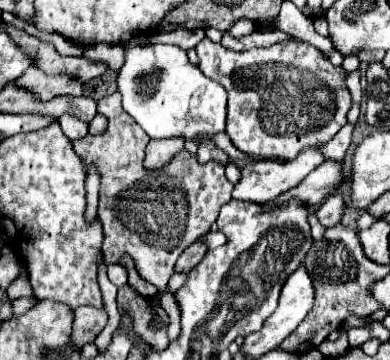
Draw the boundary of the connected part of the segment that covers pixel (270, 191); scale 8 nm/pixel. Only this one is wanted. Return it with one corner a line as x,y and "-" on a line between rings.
306,148
306,150
302,150
302,154
298,154
298,158
290,160
290,162
276,162
276,160
250,162
250,164
242,166
242,178
234,184
232,198
240,200
240,202
254,202
254,204
270,202
278,194
282,194
282,190
290,190
290,186
296,186
298,182
302,182
302,178
306,178
306,174
322,162
324,162
324,158
318,152
318,148

